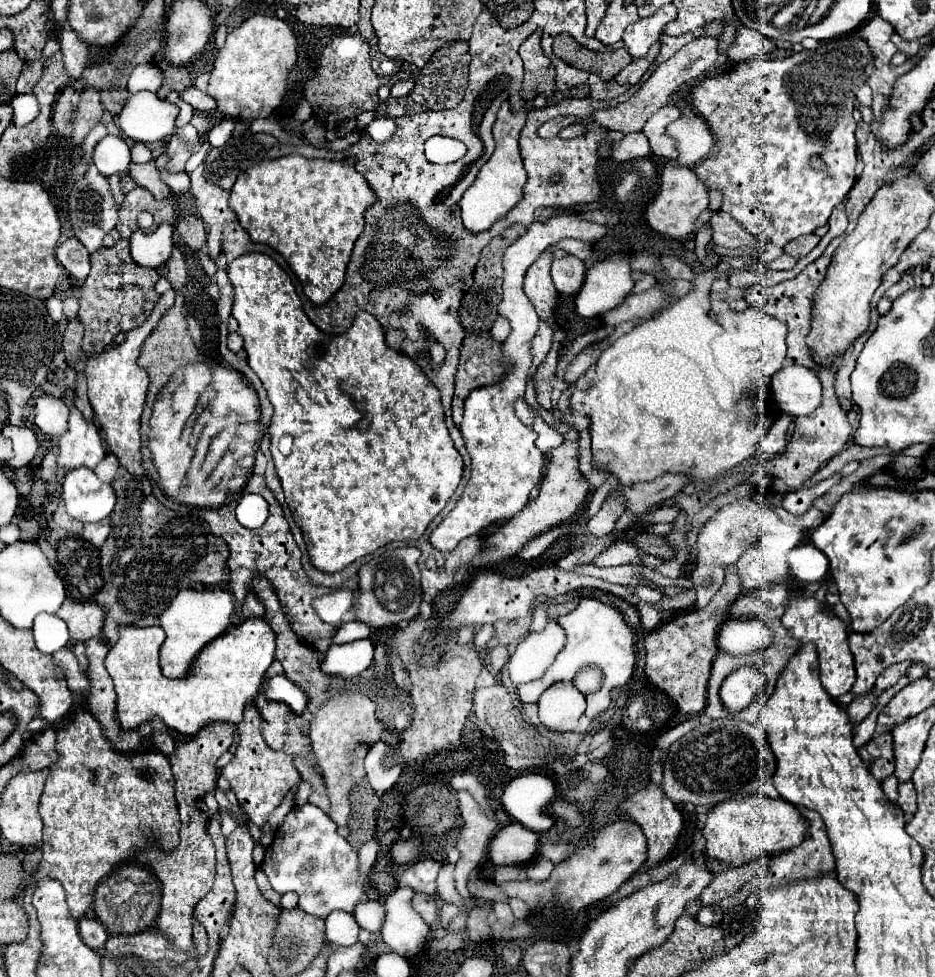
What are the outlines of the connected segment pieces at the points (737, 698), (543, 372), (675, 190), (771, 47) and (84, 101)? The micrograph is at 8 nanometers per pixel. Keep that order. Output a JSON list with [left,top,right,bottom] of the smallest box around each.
[[719,667,763,711],[533,349,559,409],[647,163,709,239],[727,27,775,61],[71,87,103,145]]

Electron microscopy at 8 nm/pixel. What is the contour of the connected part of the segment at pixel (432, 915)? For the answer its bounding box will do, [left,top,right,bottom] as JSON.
[411,892,438,925]

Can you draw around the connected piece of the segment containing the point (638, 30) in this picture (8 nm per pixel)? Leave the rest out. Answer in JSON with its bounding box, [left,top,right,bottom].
[623,5,677,59]

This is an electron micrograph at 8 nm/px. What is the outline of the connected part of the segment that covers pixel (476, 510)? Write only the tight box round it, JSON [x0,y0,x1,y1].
[431,213,607,551]

